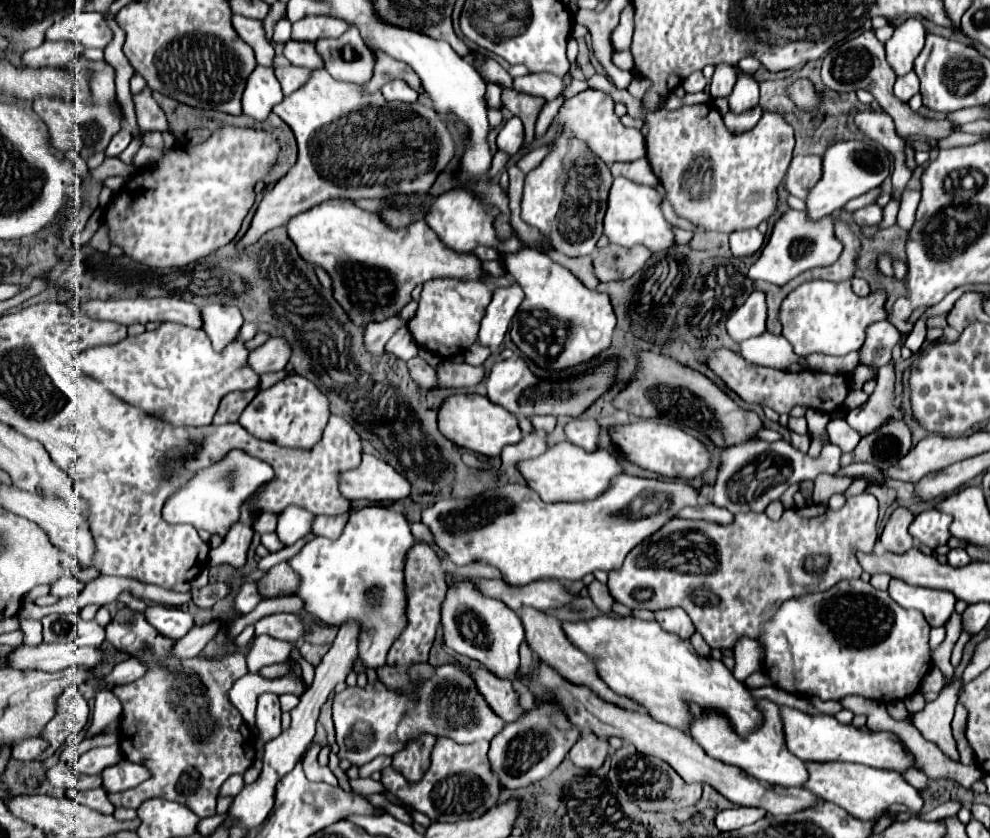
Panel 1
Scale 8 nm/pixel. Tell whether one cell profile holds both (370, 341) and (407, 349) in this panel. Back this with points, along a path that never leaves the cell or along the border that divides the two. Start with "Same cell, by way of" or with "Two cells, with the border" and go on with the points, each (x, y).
Two cells, with the border (384, 352), (384, 348), (387, 344), (387, 341), (391, 339), (391, 337), (400, 329), (400, 326), (404, 326), (404, 324), (407, 324)

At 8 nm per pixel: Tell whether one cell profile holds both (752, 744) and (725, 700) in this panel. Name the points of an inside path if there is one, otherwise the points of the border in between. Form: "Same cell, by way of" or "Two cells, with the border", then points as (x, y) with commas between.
Two cells, with the border (709, 711), (721, 710), (722, 714), (730, 719), (730, 724), (732, 724), (739, 735), (750, 735), (762, 726), (762, 722)

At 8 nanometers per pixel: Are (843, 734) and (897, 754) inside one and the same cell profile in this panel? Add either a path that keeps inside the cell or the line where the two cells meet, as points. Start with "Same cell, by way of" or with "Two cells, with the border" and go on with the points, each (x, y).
Same cell, by way of (869, 751)

